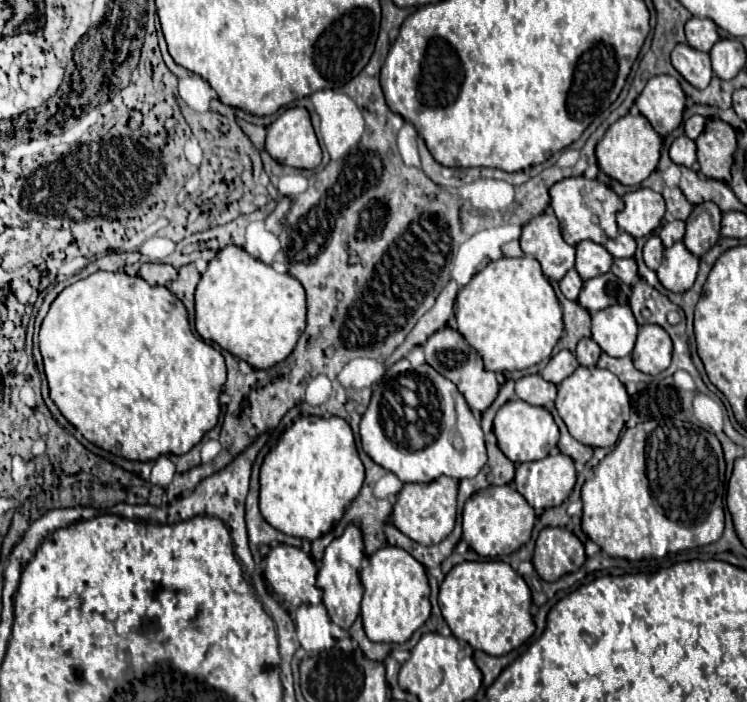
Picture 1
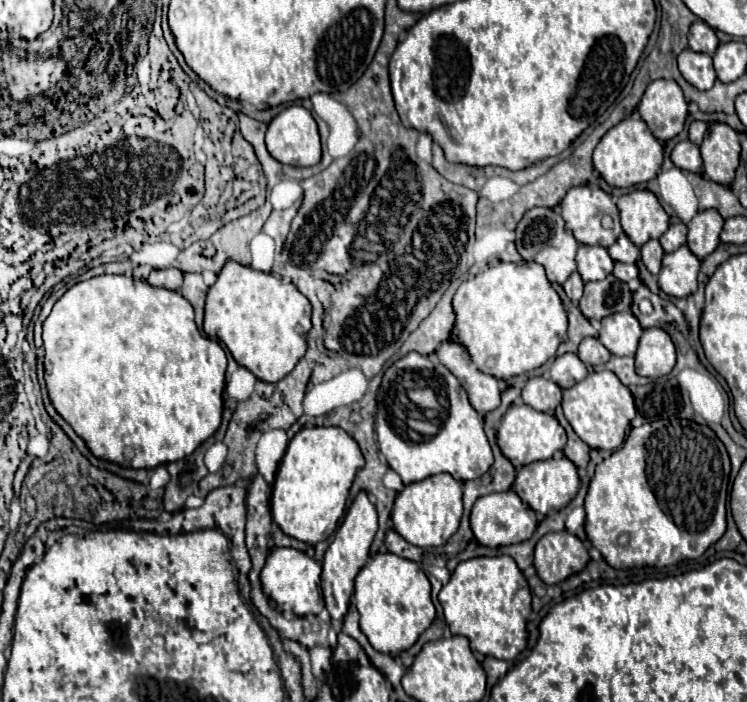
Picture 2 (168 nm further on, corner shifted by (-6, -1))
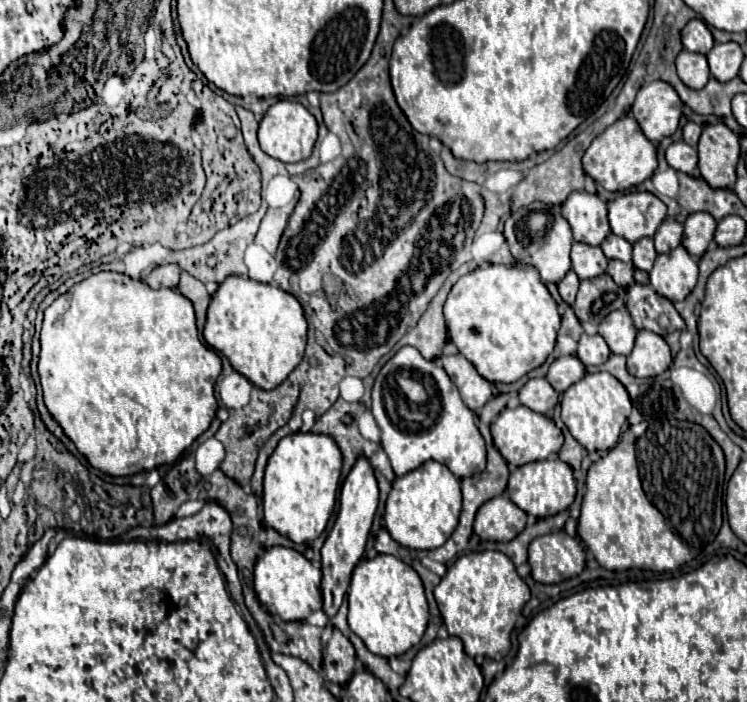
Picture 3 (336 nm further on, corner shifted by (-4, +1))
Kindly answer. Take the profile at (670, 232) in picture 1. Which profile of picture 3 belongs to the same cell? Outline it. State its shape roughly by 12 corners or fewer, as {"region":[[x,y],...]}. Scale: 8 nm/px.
{"region":[[666,218],[654,234],[656,252],[664,254],[680,246],[684,228]]}

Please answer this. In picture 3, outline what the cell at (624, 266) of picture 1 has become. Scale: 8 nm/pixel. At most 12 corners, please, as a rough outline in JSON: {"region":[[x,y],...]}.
{"region":[[610,260],[606,272],[622,288],[634,284],[634,266]]}

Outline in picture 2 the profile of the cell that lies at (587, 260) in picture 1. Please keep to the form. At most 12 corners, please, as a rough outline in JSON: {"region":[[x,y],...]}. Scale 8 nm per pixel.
{"region":[[580,244],[576,264],[584,282],[612,274],[602,246]]}

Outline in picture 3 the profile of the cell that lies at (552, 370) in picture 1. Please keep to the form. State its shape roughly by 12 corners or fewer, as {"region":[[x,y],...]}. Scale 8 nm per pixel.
{"region":[[576,356],[550,364],[546,380],[562,394],[586,370]]}

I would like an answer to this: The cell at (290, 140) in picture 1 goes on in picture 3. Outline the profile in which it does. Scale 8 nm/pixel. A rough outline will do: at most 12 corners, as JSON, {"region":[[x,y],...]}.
{"region":[[280,100],[260,122],[258,142],[282,162],[306,160],[318,136],[300,102]]}

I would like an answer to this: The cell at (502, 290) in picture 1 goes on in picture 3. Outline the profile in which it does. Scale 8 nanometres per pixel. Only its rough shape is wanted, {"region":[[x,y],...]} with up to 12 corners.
{"region":[[530,264],[462,276],[450,340],[488,382],[546,362],[558,306]]}

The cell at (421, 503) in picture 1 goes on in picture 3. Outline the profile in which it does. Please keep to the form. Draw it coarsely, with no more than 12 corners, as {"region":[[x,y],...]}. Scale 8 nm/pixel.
{"region":[[430,460],[392,482],[384,524],[434,550],[454,532],[460,480]]}

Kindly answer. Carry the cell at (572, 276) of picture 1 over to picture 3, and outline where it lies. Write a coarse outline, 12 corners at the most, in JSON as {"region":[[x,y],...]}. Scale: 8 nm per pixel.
{"region":[[574,270],[558,282],[558,292],[566,304],[574,302],[578,276]]}

